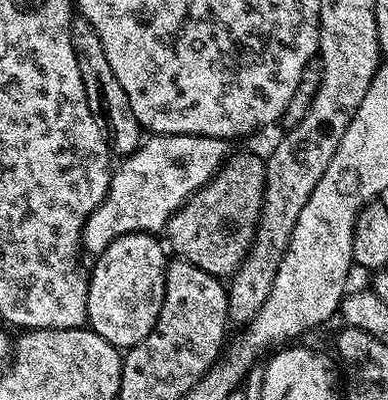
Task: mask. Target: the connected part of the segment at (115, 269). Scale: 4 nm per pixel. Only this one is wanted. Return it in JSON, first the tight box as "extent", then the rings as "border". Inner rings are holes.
{"extent":[88,232,168,348],"border":[[[132,232],[112,240],[104,252],[93,259],[94,271],[88,274],[89,329],[94,330],[108,344],[129,348],[140,344],[156,324],[166,295],[166,267],[168,250],[152,234]]]}

